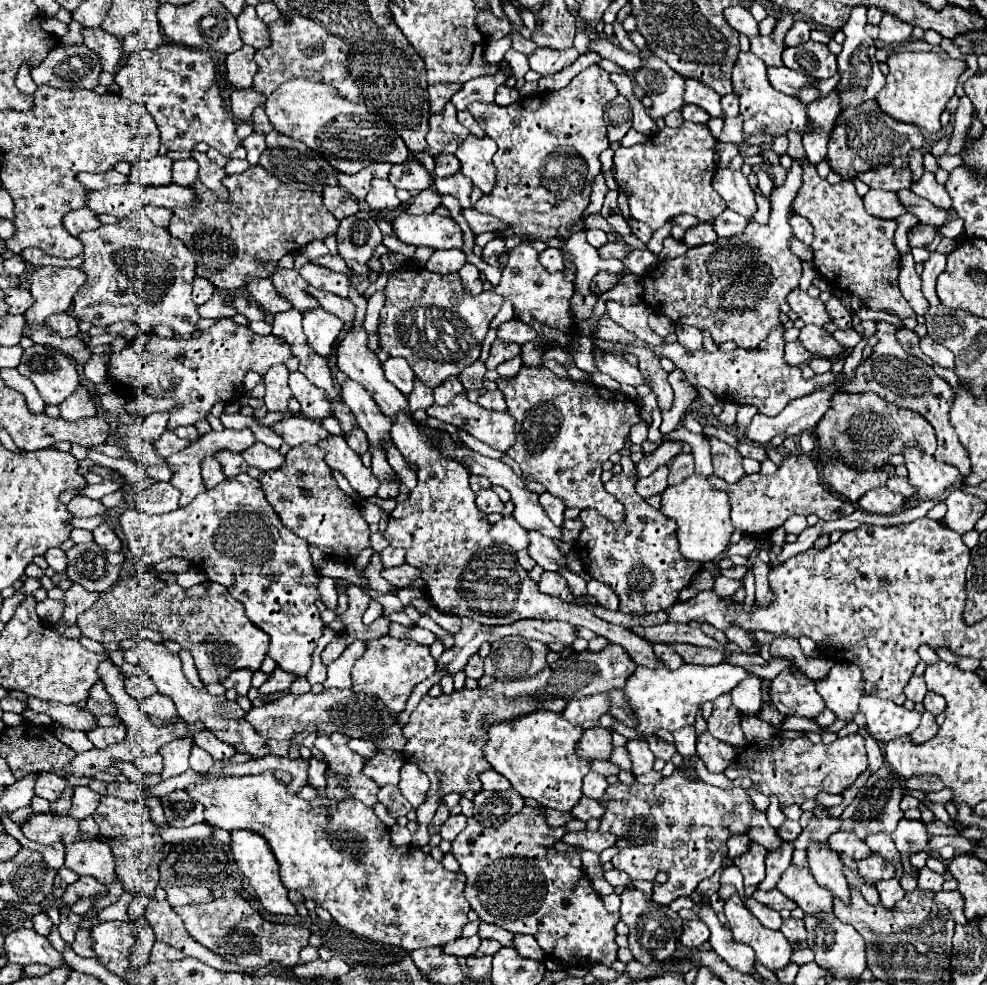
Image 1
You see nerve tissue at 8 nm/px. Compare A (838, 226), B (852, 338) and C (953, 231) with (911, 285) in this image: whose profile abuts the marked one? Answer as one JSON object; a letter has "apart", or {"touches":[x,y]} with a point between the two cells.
{"A":{"touches":[900,289]},"B":"apart","C":"apart"}

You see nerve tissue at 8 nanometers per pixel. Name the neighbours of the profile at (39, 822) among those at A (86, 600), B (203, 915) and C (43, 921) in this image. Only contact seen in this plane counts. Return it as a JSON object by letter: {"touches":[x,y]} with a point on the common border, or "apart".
{"A":"apart","B":"apart","C":"apart"}

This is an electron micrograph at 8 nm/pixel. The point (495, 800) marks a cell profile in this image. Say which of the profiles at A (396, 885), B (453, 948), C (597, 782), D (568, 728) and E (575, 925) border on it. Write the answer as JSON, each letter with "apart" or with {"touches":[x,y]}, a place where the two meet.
{"A":"apart","B":"apart","C":"apart","D":{"touches":[517,792]},"E":{"touches":[501,824]}}

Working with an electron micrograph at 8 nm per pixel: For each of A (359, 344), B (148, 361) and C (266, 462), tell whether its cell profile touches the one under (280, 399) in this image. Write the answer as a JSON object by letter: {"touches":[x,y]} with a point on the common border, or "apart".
{"A":"apart","B":{"touches":[272,367]},"C":"apart"}

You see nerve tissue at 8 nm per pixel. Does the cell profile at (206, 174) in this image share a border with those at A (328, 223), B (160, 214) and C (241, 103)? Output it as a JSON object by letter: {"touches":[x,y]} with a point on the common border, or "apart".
{"A":{"touches":[215,193]},"B":"apart","C":"apart"}

